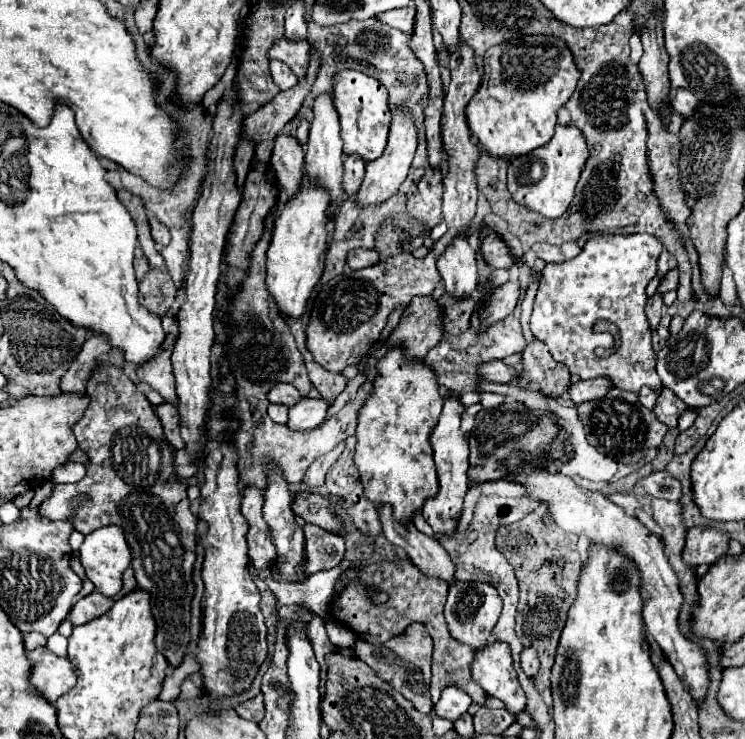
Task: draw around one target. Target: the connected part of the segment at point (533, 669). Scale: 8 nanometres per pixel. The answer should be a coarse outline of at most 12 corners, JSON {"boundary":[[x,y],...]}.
{"boundary":[[533,646],[523,648],[521,668],[531,678],[539,670]]}

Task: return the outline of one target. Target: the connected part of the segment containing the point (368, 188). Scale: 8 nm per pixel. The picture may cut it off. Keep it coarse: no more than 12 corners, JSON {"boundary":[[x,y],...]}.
{"boundary":[[393,114],[387,148],[367,162],[357,204],[383,204],[407,178],[413,120]]}

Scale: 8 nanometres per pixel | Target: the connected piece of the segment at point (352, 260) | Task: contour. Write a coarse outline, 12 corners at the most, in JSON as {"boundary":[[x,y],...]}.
{"boundary":[[353,250],[347,264],[351,270],[379,262],[375,250]]}

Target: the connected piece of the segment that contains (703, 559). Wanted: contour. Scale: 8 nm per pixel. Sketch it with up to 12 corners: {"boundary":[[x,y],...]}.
{"boundary":[[695,526],[687,532],[683,562],[715,564],[725,556],[725,530]]}

